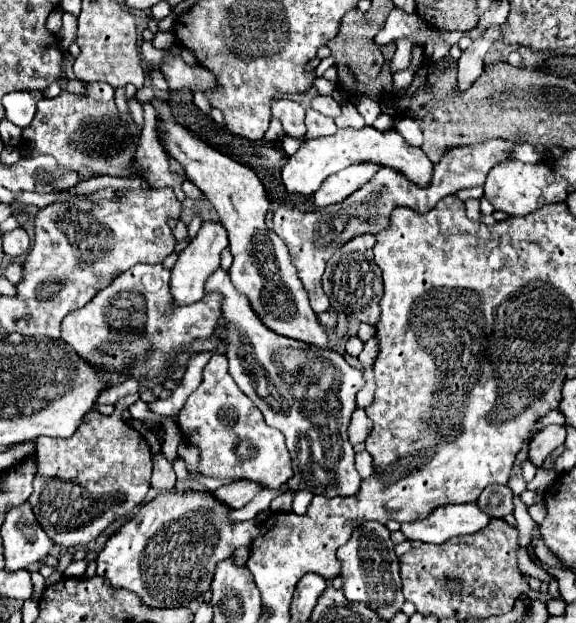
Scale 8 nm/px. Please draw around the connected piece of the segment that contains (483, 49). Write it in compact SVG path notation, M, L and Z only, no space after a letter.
M488 29L484 37L476 39L470 45L470 49L462 53L462 57L458 59L458 81L454 89L456 93L464 93L480 77L482 67L484 67L484 57L496 39L500 39L500 29Z

